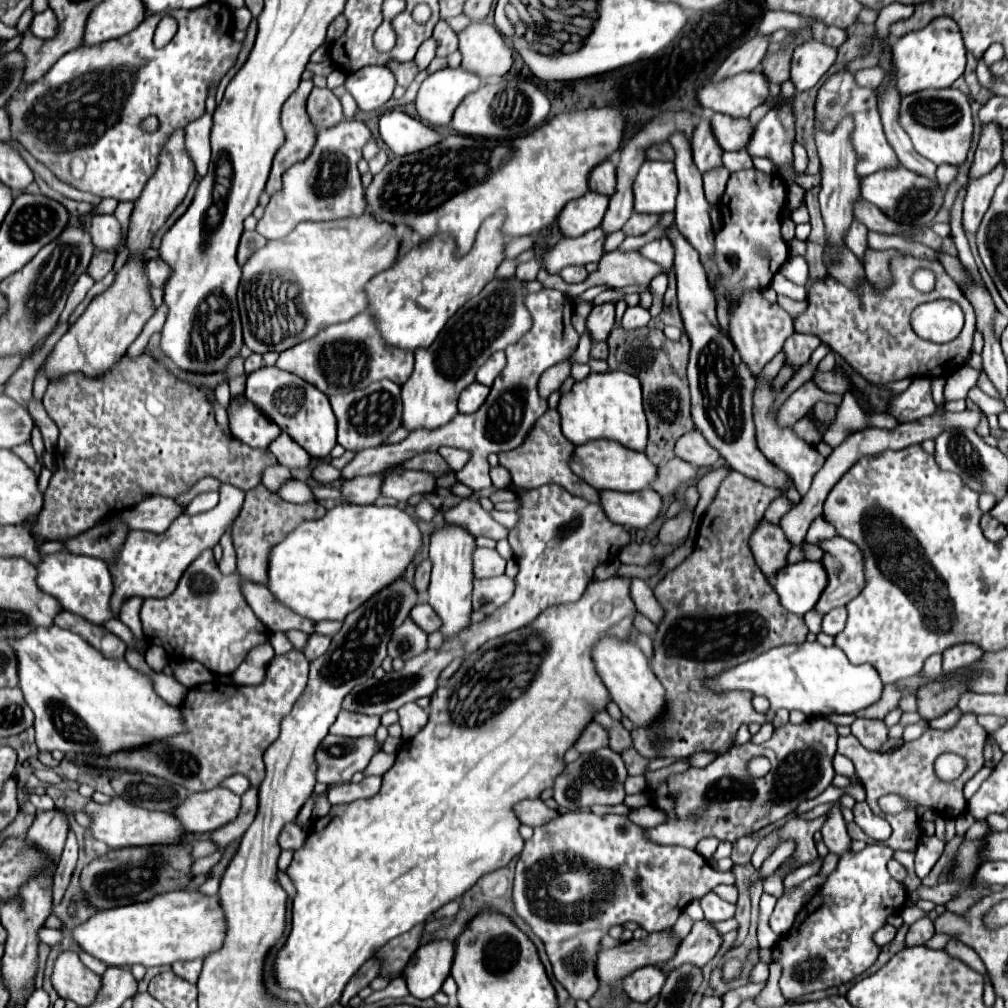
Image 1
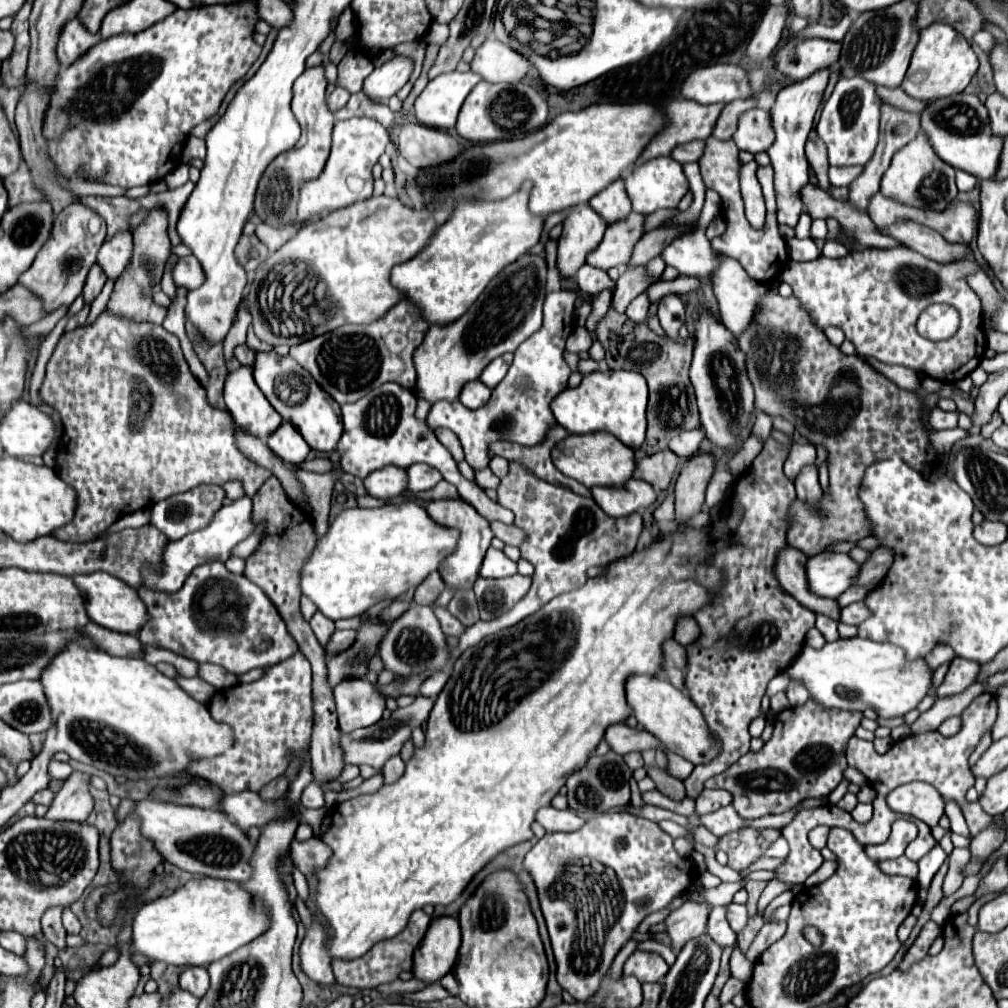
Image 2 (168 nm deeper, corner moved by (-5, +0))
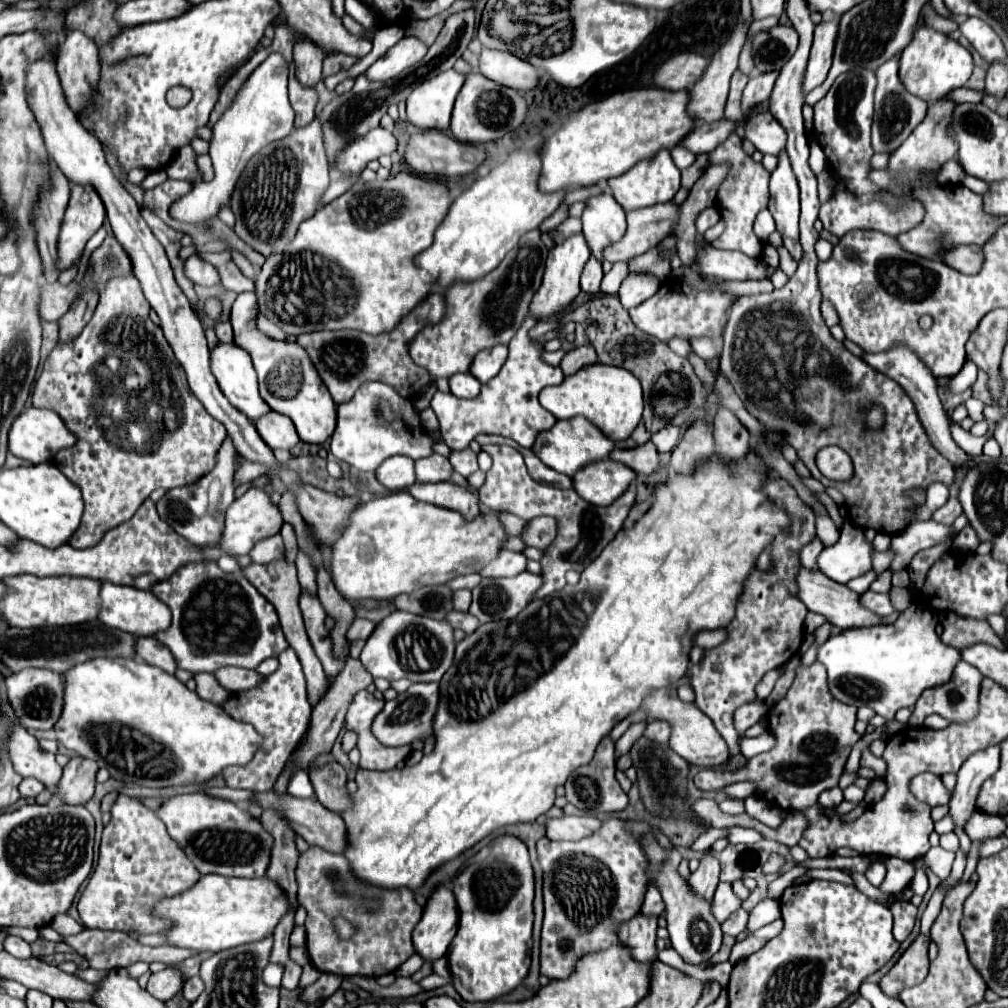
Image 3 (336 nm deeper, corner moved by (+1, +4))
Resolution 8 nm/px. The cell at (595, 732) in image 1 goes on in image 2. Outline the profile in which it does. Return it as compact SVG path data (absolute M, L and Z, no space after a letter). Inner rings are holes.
M625 723L609 725L607 731L605 731L605 741L619 755L625 755L625 753L631 753L631 751L645 751L645 749L651 749L651 747L661 747L667 753L667 749L651 733L631 729Z

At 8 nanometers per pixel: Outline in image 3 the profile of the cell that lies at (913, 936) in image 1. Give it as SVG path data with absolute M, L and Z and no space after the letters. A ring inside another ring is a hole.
M919 935L909 949L899 957L899 961L891 967L891 971L879 981L879 987L887 995L899 995L899 991L921 983L929 971L927 959L927 937Z

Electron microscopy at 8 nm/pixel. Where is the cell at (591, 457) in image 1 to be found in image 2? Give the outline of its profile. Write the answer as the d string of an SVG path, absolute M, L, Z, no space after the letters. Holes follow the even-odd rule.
M587 433L587 435L569 435L553 449L553 463L567 477L577 479L585 487L623 487L637 467L635 451L623 445L609 433Z

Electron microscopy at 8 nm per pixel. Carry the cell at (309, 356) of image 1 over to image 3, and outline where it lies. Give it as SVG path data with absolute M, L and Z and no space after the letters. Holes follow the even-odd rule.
M435 291L431 293L415 311L411 311L397 329L385 335L367 335L361 331L353 329L343 329L343 331L315 331L315 333L305 333L299 335L297 343L309 353L315 369L319 371L319 377L327 385L333 401L347 403L355 391L359 389L361 383L365 381L383 381L391 385L399 395L403 395L409 401L415 401L423 387L431 383L431 377L423 367L415 365L411 355L409 355L409 343L415 339L415 333L419 333L423 327L431 323L439 323L445 315L445 293Z

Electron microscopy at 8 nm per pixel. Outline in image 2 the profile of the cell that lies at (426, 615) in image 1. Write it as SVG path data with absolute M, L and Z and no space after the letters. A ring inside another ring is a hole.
M437 607L435 615L437 615L437 619L441 623L441 629L443 629L445 635L455 635L457 637L457 635L461 635L465 631L465 627L459 623L459 619L455 619L447 609Z

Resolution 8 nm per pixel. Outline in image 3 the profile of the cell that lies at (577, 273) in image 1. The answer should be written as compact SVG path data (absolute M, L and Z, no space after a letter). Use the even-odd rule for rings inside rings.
M591 257L583 269L583 275L581 275L581 289L585 293L599 293L601 279L603 279L601 263L595 257Z

